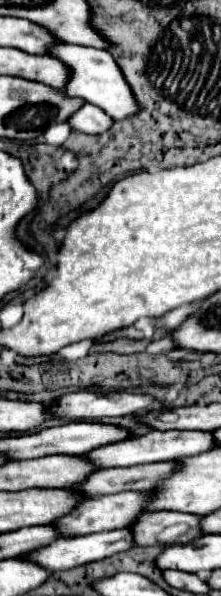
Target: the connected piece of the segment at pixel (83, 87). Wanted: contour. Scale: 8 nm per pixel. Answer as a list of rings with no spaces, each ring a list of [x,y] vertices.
[[[56,45],[50,49],[50,55],[64,61],[70,69],[70,81],[66,85],[66,95],[70,97],[82,97],[84,101],[102,107],[110,117],[114,119],[126,119],[138,113],[138,103],[134,97],[134,91],[130,91],[130,85],[126,85],[126,79],[122,77],[122,71],[118,69],[118,63],[114,63],[114,57],[106,49],[94,49],[94,47],[82,47],[82,45]]]

